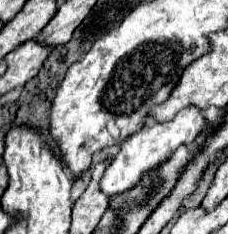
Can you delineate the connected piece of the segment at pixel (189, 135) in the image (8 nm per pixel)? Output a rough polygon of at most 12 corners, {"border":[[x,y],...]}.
{"border":[[184,108],[170,122],[134,132],[108,164],[100,190],[130,190],[146,170],[202,132],[206,118]]}

